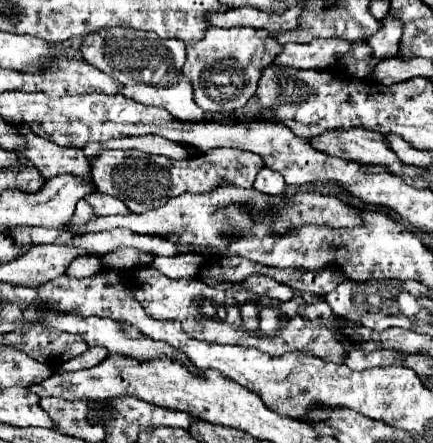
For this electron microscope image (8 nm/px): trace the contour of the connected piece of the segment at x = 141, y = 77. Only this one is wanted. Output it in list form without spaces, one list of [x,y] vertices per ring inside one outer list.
[[[114,27],[86,35],[80,51],[86,63],[98,67],[122,83],[122,95],[128,95],[130,99],[136,99],[144,105],[164,107],[182,121],[204,121],[204,111],[192,99],[192,83],[188,83],[188,77],[182,73],[186,59],[186,45],[182,41],[162,39],[146,31]]]

